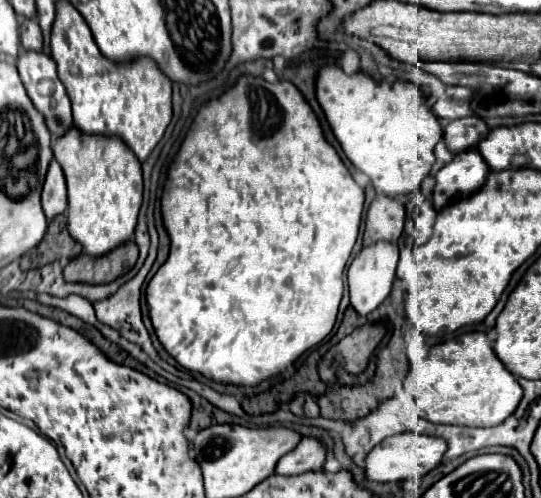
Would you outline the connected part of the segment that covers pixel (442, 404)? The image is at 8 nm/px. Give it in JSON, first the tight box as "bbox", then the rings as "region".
{"bbox":[407,332,523,426],"region":[[[465,332],[431,346],[427,362],[409,374],[407,386],[425,420],[457,426],[497,426],[513,414],[523,396],[517,378],[495,356],[485,332]]]}

